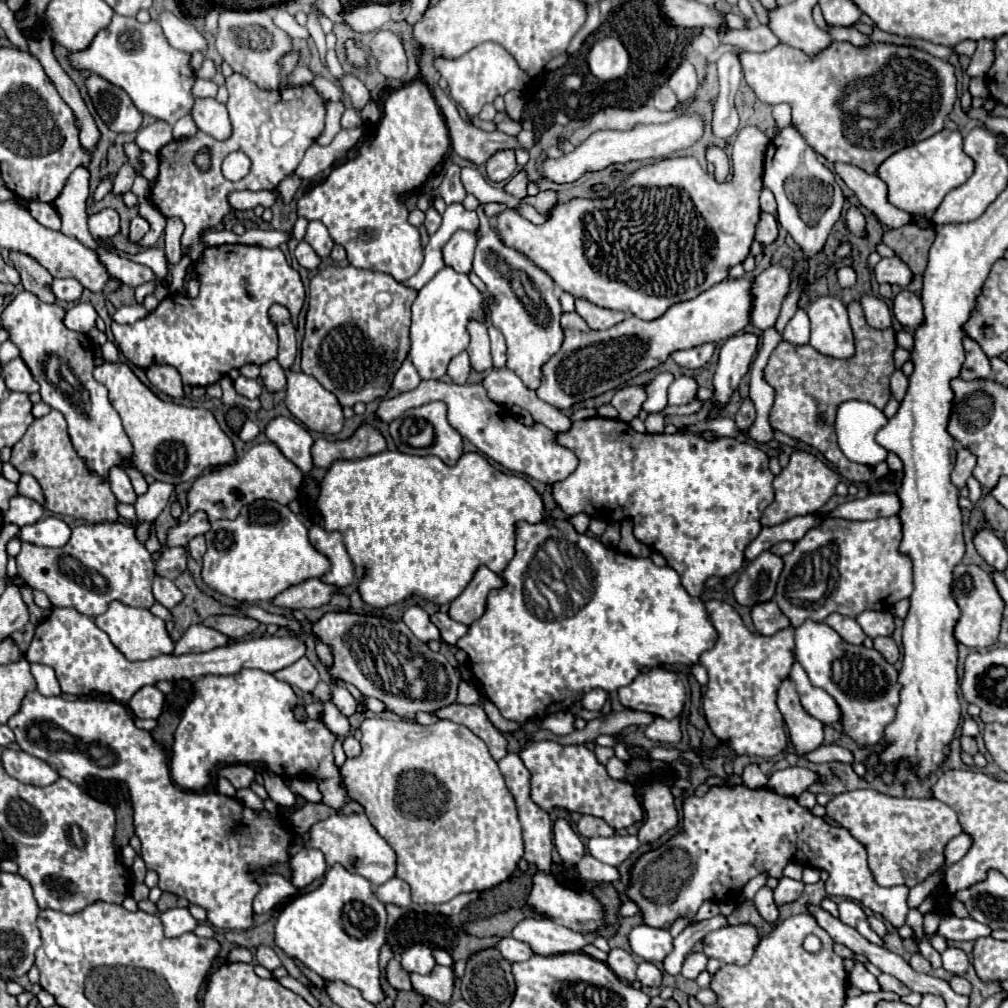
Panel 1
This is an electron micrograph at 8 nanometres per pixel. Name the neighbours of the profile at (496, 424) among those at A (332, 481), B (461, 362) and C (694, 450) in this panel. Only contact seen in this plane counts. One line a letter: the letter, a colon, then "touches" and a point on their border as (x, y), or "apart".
A: touches (485, 456)
B: touches (458, 383)
C: touches (571, 451)

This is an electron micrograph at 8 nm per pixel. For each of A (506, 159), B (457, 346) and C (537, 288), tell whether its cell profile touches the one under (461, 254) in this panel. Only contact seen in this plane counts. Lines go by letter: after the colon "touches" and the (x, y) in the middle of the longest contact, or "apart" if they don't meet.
A: apart
B: touches (455, 270)
C: touches (473, 251)

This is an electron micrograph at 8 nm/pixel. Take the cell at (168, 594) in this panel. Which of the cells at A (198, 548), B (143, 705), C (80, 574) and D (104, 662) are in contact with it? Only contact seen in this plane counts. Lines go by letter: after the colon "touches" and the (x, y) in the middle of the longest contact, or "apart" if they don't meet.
A: apart
B: apart
C: touches (152, 589)
D: apart

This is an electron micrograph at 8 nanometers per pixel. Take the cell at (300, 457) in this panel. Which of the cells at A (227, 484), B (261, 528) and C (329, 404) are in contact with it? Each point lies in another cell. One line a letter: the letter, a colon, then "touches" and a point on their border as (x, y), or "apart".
A: touches (286, 457)
B: apart
C: touches (304, 426)

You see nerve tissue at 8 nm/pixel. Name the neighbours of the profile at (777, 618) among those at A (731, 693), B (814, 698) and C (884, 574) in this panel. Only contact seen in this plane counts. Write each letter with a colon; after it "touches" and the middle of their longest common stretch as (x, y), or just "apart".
A: touches (774, 633)
B: apart
C: touches (782, 611)

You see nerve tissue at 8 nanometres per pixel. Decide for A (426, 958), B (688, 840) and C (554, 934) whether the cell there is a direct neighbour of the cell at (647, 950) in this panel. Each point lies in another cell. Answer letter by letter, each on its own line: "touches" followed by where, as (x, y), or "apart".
A: apart
B: touches (655, 927)
C: apart

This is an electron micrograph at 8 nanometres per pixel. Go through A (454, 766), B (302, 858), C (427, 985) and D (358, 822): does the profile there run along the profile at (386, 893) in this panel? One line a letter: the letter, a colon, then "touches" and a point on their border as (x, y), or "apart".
A: touches (409, 887)
B: apart
C: apart
D: touches (384, 881)

